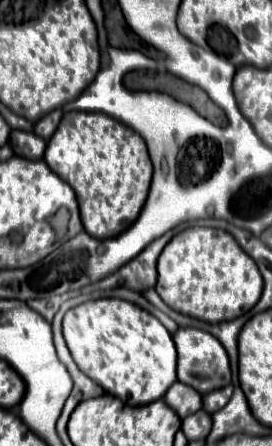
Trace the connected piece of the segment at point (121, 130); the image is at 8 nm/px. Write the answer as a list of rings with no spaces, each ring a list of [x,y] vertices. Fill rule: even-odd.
[[[64,113],[46,147],[44,161],[74,189],[84,229],[92,237],[116,237],[138,219],[138,213],[148,197],[152,163],[144,139],[128,125],[104,113]]]

